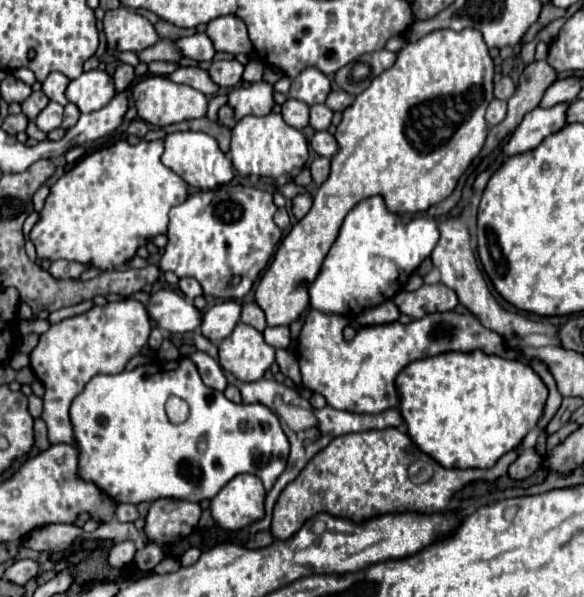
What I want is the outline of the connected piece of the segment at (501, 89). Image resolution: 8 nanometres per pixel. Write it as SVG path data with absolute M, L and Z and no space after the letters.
M503 76L495 84L495 98L499 98L499 100L509 100L513 96L513 92L515 92L515 84L513 84L513 80L509 76Z

